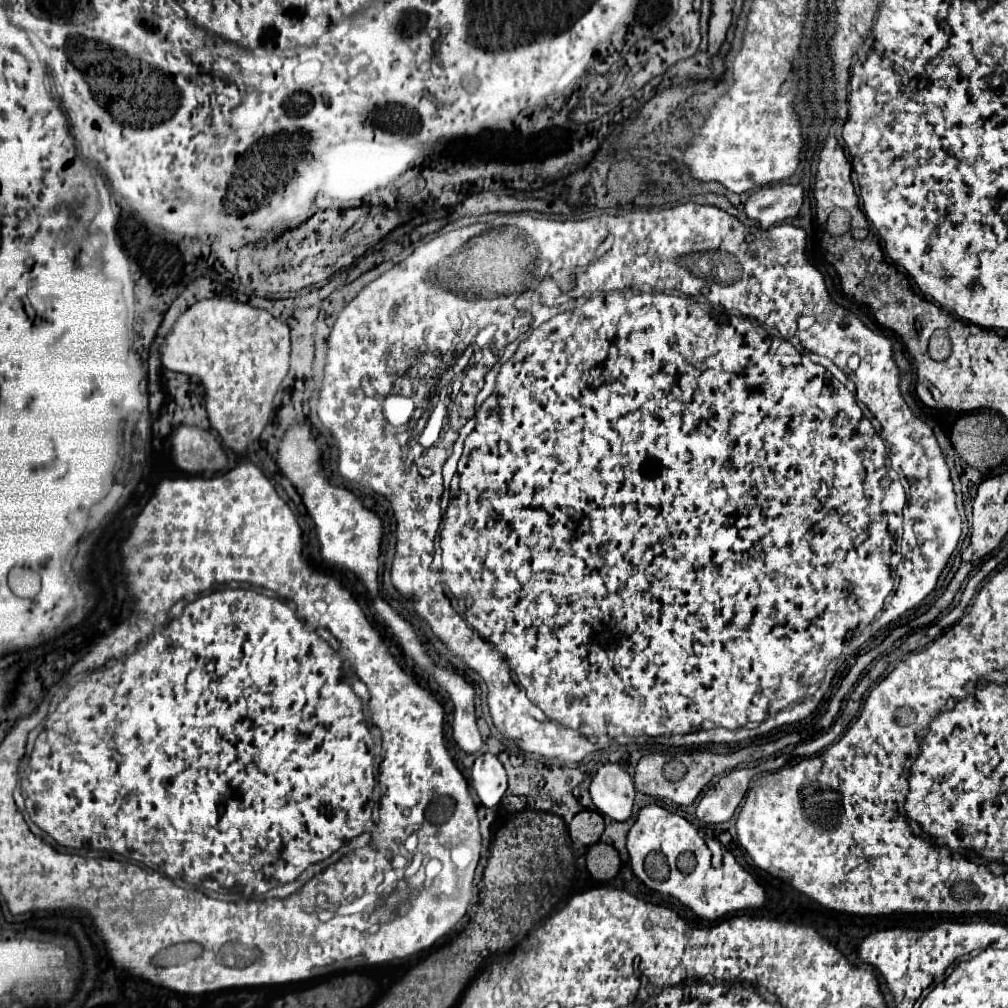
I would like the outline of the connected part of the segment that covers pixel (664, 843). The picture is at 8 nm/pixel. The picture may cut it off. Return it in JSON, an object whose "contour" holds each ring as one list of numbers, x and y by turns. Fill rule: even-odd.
{"contour":[[646,806,638,812,626,840,634,874,652,890,664,892,690,906,694,914,708,922,716,922,738,910,758,910,764,906,764,888,734,860,728,848,722,848,722,866,712,868,710,850,694,826,660,806]]}

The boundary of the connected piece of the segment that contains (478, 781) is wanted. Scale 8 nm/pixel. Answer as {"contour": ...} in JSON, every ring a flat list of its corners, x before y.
{"contour":[[482,754,472,766,472,786,484,806,496,806,506,792,506,770,494,754]]}

